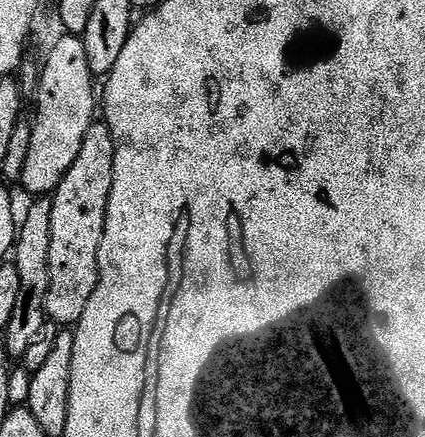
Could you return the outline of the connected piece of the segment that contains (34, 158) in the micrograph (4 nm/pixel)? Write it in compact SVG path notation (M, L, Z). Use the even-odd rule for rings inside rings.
M69 34L62 38L52 45L43 63L43 71L41 67L37 75L35 115L31 125L33 141L29 141L29 158L25 160L21 180L21 186L31 197L47 197L57 190L73 161L77 161L77 153L81 153L85 133L89 133L91 124L97 119L96 80L89 69L89 57L85 57L83 40Z

